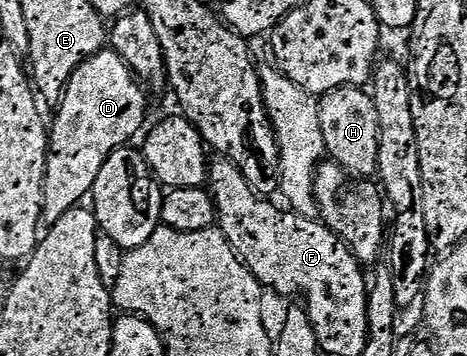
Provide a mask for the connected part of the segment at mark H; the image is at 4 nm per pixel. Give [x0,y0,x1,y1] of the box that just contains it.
[320,87,379,178]

